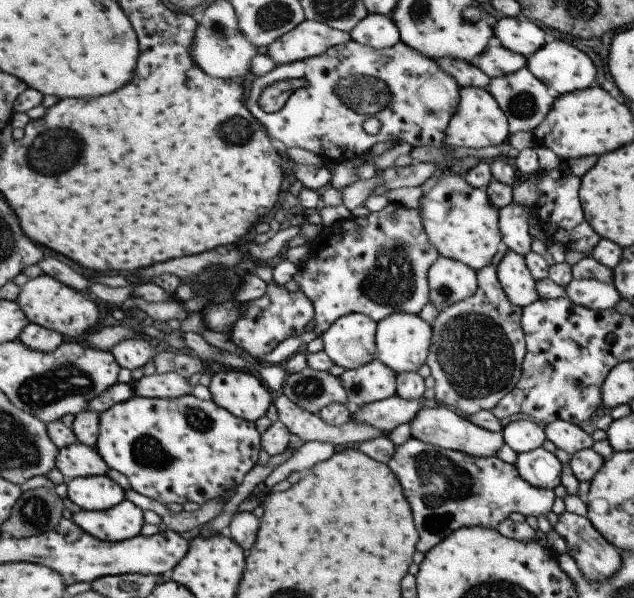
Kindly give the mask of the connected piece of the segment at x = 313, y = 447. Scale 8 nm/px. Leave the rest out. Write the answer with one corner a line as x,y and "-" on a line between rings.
309,440
295,450
295,453
289,457
284,463
276,466
263,481
267,490
285,479
291,471
303,471
307,467
313,467
316,463
321,463
329,459
335,452
333,444
320,442
317,440

